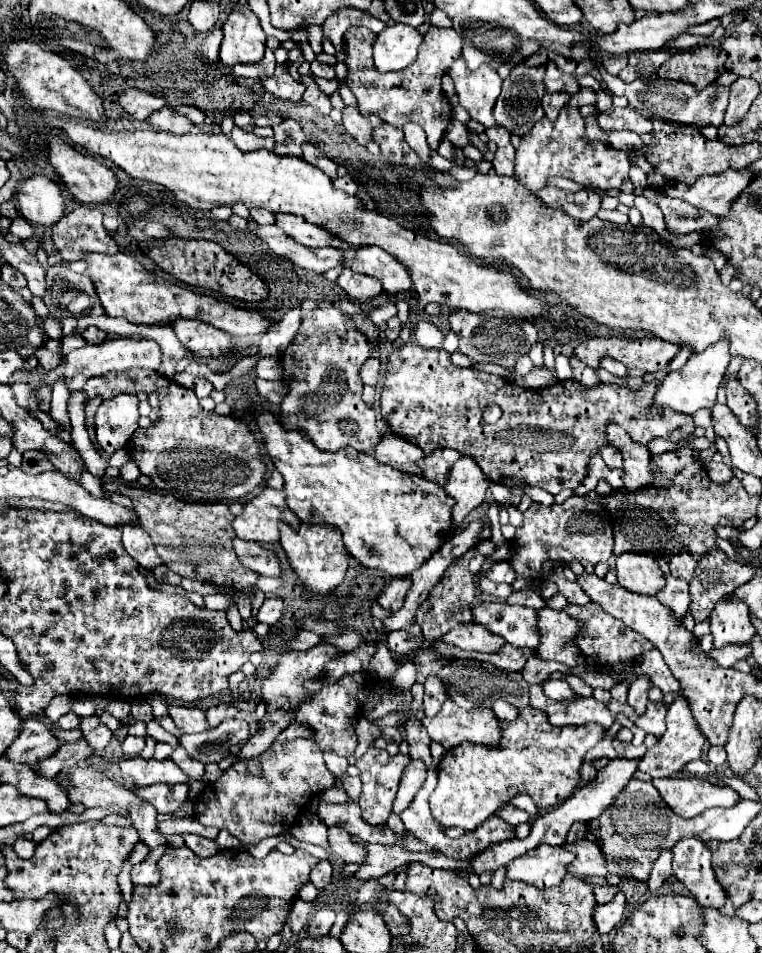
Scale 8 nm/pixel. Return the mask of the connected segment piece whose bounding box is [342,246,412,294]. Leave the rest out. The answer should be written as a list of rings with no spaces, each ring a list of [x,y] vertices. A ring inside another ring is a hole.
[[[360,246],[356,250],[346,248],[342,264],[356,272],[374,276],[390,294],[406,292],[412,288],[412,280],[406,268],[400,266],[397,260],[392,260],[386,251],[378,246]]]

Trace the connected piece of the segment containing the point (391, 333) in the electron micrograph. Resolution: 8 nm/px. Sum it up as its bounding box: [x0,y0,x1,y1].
[384,316,402,342]

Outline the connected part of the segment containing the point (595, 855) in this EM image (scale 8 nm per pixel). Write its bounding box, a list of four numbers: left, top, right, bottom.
[564,840,606,878]

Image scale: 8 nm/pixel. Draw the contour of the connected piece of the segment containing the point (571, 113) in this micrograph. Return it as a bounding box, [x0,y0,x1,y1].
[514,106,630,194]

